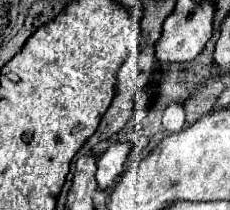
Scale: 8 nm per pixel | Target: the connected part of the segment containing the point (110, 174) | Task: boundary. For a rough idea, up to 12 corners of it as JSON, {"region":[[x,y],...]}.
{"region":[[129,142],[111,144],[97,160],[97,184],[107,190],[123,172]]}

